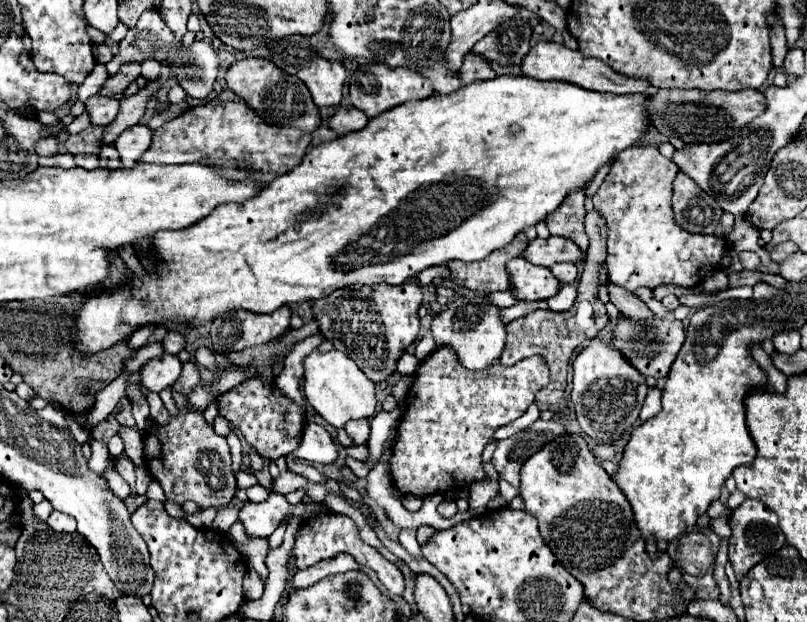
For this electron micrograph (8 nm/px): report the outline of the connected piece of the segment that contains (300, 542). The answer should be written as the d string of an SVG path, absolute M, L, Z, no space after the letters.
M325 512L321 516L315 516L315 518L307 518L303 520L297 536L295 536L295 546L293 546L293 566L297 570L305 570L313 564L317 564L319 560L325 560L325 558L333 558L335 554L351 554L361 566L367 566L371 568L377 578L387 586L387 590L391 590L393 594L403 594L403 588L405 588L405 582L403 582L403 574L401 570L387 558L383 558L375 548L371 548L369 544L365 544L359 536L359 528L357 524L343 516L343 514L331 514L331 512Z

